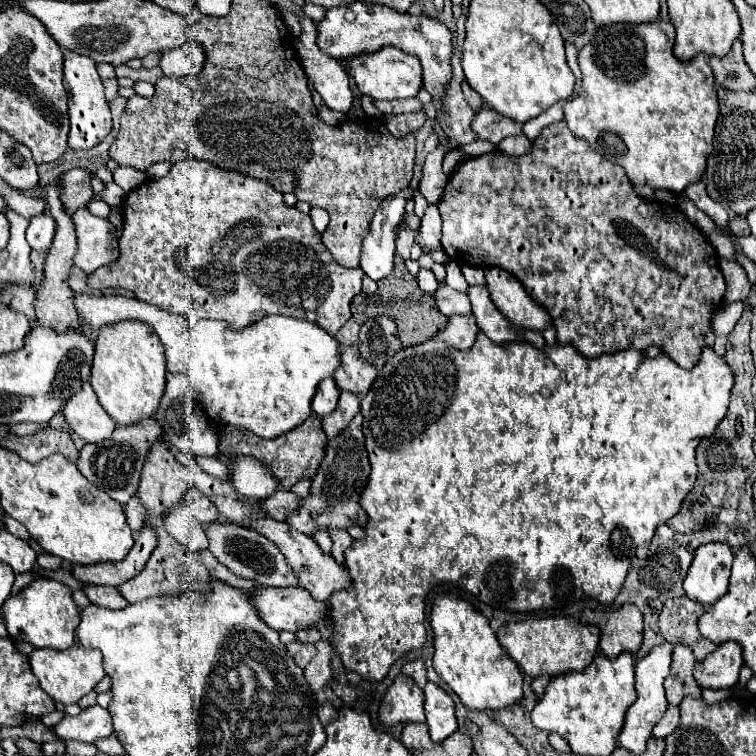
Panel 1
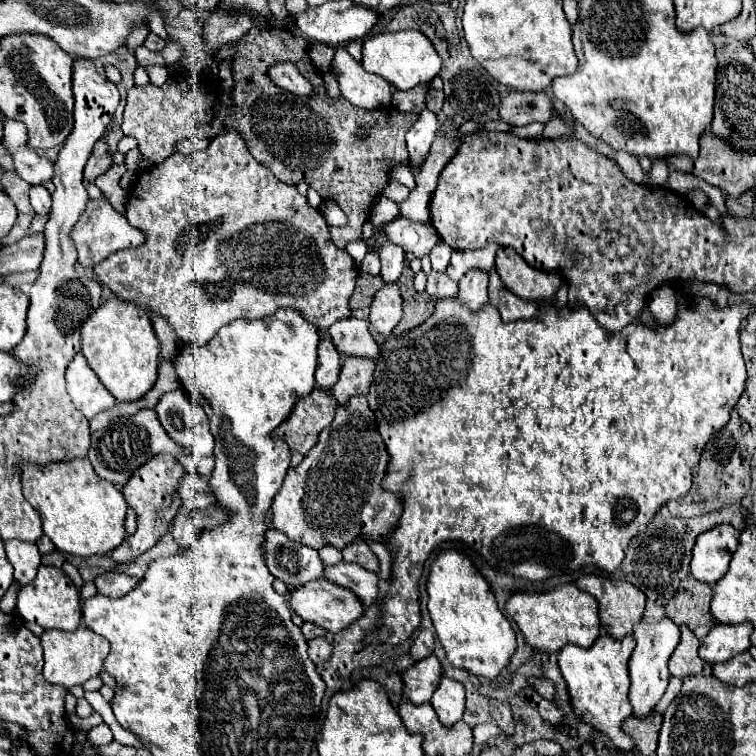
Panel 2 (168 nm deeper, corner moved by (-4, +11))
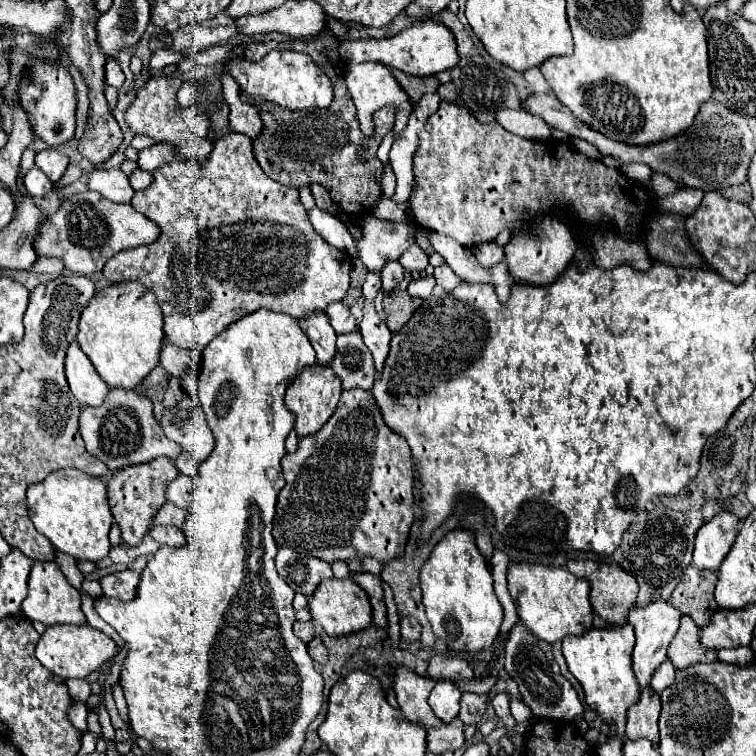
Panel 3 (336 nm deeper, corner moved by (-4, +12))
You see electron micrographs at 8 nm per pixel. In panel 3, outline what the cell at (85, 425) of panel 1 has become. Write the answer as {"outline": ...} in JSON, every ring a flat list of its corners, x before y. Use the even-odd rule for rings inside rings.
{"outline":[[72,342,66,350,66,378,72,394,80,400,82,406,100,406,104,402,108,384,100,378,78,342]]}

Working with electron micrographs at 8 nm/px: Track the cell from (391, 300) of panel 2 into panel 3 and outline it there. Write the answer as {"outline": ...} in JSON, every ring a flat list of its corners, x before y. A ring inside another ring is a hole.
{"outline":[[392,260,392,262,388,262,388,264,384,266,384,270,380,272,380,276,382,276,382,288,384,288,384,292,390,294,392,288,404,278,404,268,402,268,400,262]]}

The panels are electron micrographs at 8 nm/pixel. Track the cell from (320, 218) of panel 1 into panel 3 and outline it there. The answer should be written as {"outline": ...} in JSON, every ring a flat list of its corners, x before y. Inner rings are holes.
{"outline":[[414,244,408,252,404,252,402,266,408,272,424,272,424,268,428,266,428,256,424,254,424,250,418,244]]}

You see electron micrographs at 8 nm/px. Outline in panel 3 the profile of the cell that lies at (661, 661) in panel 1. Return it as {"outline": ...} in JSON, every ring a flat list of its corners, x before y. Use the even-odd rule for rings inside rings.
{"outline":[[652,600,650,604,646,606,634,606,628,614,628,624,634,626,636,630,636,646,634,646,634,672,636,672,636,678,640,682,640,686,648,686,650,684,650,678,652,678,652,672,666,660,666,650,668,650,668,644,672,642,672,638,676,636,678,632,678,626,680,626,680,610,674,608,670,602,666,600]]}

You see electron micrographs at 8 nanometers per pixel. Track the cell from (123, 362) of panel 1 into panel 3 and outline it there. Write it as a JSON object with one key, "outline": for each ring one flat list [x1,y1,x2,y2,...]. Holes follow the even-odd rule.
{"outline":[[126,280,96,292,92,302,82,310,78,328,80,348,112,388,136,388,158,366,164,340,162,312,154,292,140,282]]}

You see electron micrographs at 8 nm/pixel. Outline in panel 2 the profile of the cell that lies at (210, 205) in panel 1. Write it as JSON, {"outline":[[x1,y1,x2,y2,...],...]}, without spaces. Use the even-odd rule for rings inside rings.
{"outline":[[226,133,220,137,214,137,210,141,210,145,204,151,192,153,192,155,180,155,174,153,172,157,164,159,158,165,152,165,148,169,144,169,132,191,128,197,128,205,126,205,126,219,130,225,134,225,136,229,140,229,146,237,144,245,136,247,136,249,126,249,126,251,116,251,112,253,112,257,100,261,98,265,94,265,94,275,100,283,108,285,120,299,124,301,138,301,142,305,148,305,150,309,158,311,160,315,164,315,168,319,168,323,172,325,172,329,176,331,176,335,192,345,204,345,208,343,216,331,224,325,228,325,234,319,262,319,264,315,272,315,278,307,292,307,298,309,300,313,304,313,304,317,308,317,314,325,318,325,320,331,328,333,328,327,340,319,346,319,350,315,350,297,354,291,354,281,358,277,358,265,356,261,336,249,336,245,330,241,328,235,328,225,322,217,322,213,318,209,312,209,306,201,304,195,300,195,296,191,294,185,286,185,280,179,274,177,274,173,270,169,266,169,264,165,260,165,246,149,244,141,240,141,240,137,236,133]]}

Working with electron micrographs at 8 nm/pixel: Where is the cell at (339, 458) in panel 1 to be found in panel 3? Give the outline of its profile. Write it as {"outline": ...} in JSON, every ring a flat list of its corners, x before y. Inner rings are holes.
{"outline":[[352,388,352,390,342,390,342,398,340,398,340,404,336,408,336,412,330,416,330,420,312,436,300,436,298,438,298,450,294,454,286,454,282,458,282,474,284,474,284,480,286,480,286,486,280,490,278,494,278,504,276,504,276,516,274,516,274,530,272,530,272,536,276,540,276,544,280,548,290,546,290,548,296,548,300,552,308,552,328,564,336,562,336,560,364,560,364,558,374,558,378,560,380,564,388,564,392,558,398,558,400,554,404,554,404,548,406,548,406,542,408,542,408,534,410,534,410,528,414,524,414,506,416,506,416,498,414,498,414,468,412,468,412,456,410,456,410,446,408,442,396,434,394,430,390,430,374,402,374,396,372,392,366,392,366,390,360,390,360,388]]}

